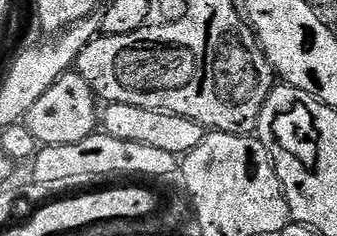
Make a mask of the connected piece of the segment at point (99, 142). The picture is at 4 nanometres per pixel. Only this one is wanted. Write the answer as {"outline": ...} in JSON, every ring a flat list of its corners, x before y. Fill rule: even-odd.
{"outline":[[95,131,80,143,63,143,61,147,44,145,39,148,32,162,36,183,56,183,63,190,78,191,82,181,98,181,101,177,126,177,122,179,142,179,138,177,170,177,179,172,180,161,172,151,152,147,148,143,128,143,128,139,112,139,105,131]]}

